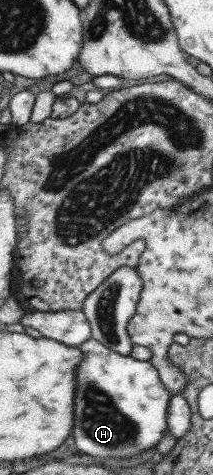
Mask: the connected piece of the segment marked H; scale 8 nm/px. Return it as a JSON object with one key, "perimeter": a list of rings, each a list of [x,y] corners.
{"perimeter":[[[95,338],[80,345],[79,349],[85,355],[77,369],[78,395],[74,427],[74,441],[80,452],[94,457],[126,459],[158,447],[164,433],[169,431],[168,408],[173,395],[159,376],[155,364],[151,361],[138,361],[131,355],[122,355]]]}

